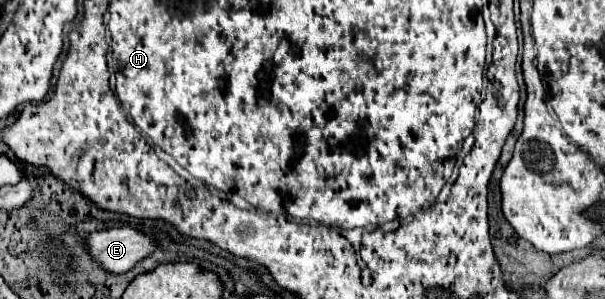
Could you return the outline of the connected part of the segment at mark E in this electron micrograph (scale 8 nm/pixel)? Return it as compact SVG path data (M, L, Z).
M112 228L84 236L90 256L110 274L132 270L140 260L156 250L150 236L134 228Z

